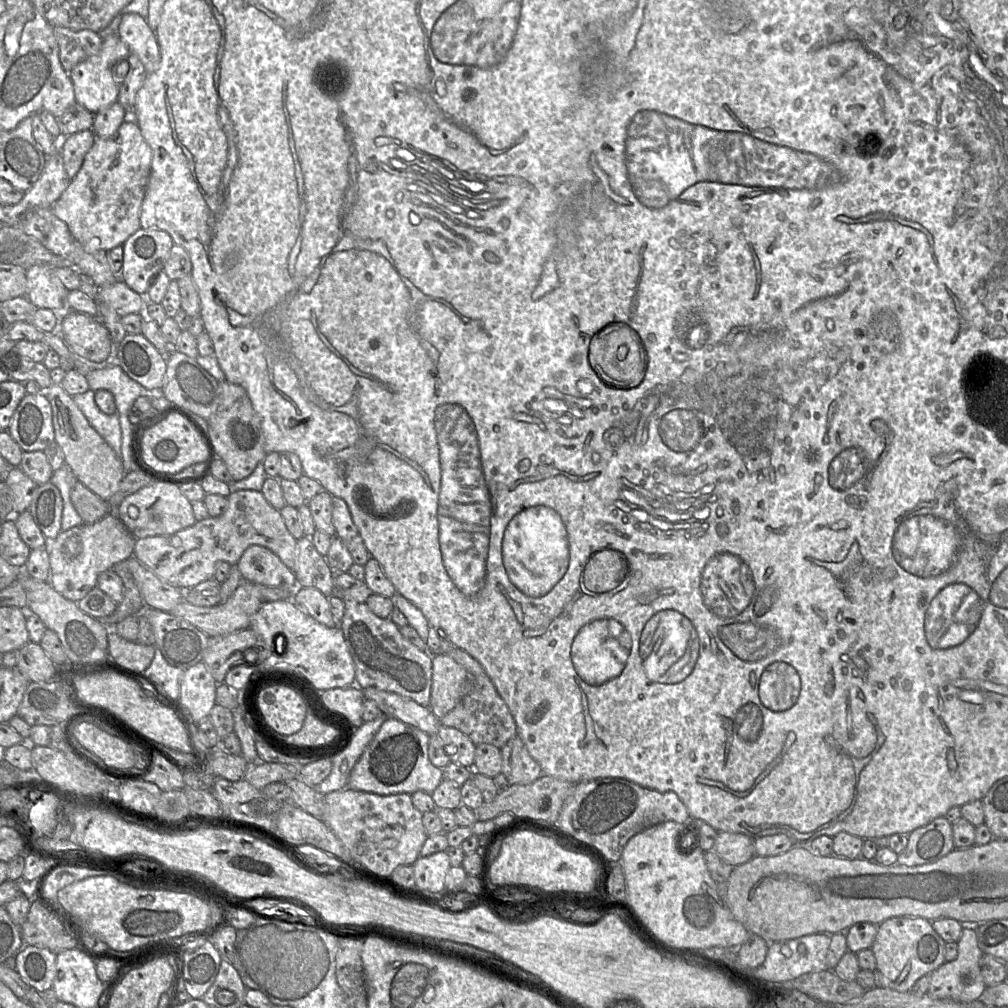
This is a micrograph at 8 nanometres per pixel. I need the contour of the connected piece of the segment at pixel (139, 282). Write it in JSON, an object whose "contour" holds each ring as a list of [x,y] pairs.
{"contour":[[[140,228],[122,245],[123,265],[120,279],[140,296],[146,296],[150,286],[155,284],[158,273],[163,271],[173,245],[173,240],[167,232],[160,229]]]}

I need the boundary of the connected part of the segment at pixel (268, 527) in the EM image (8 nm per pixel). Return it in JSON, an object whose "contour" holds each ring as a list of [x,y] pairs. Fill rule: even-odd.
{"contour":[[[237,490],[227,496],[227,510],[220,516],[196,521],[192,526],[171,535],[136,539],[133,557],[162,581],[181,590],[189,590],[203,581],[213,579],[219,562],[237,565],[251,545],[270,549],[293,570],[296,543],[280,512],[266,501],[261,491]]]}

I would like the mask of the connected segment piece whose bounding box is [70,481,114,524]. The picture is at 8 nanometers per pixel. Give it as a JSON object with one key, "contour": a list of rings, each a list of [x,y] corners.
{"contour":[[[80,481],[74,482],[70,491],[70,499],[83,524],[93,524],[114,512],[107,501],[101,499]]]}

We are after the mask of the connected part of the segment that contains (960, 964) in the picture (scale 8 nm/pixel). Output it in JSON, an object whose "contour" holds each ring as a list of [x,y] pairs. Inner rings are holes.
{"contour":[[[963,929],[958,943],[958,955],[950,962],[944,962],[931,972],[931,981],[927,994],[934,999],[950,999],[959,1002],[978,1000],[986,989],[986,984],[981,974],[980,959],[983,952],[978,946],[975,930]]]}

